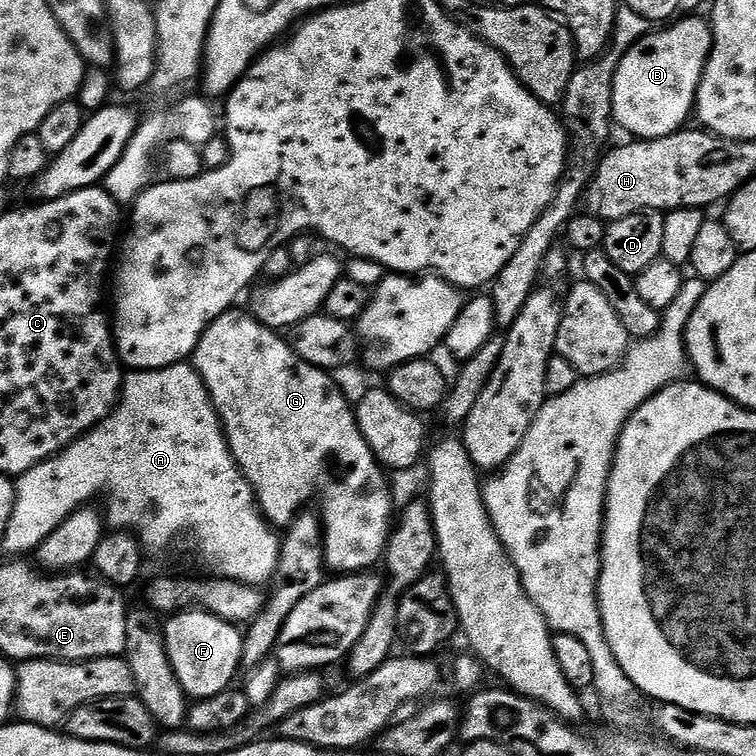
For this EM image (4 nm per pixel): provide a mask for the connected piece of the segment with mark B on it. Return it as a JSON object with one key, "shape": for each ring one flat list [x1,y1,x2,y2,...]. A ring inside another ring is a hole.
{"shape":[[680,18,659,30,649,32,622,58,612,87,612,120,619,127,621,124,629,132,629,137,641,140,662,138,666,134,679,132,689,123,696,107,696,91,712,49,709,21,692,19,696,18]]}

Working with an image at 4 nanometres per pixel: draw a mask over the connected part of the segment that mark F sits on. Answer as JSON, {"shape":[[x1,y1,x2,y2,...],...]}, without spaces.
{"shape":[[178,612,175,616,171,617,163,625,162,631,164,633,164,641,166,642,166,650,168,651,168,657,170,658,170,666,174,670,174,674,178,678,178,682,182,686,184,693,193,701,205,700,206,698,214,698,214,694,222,694,228,688,233,687,234,681,232,680,236,676,236,671,241,671,242,665,240,663,242,646,244,645,244,637,241,629,234,624,226,623,222,618,217,616,211,616,209,612]]}

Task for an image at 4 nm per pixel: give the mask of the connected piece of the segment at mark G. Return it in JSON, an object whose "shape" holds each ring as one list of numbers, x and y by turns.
{"shape":[[229,310,223,312,217,320,210,322,210,326,202,334,202,338,198,342,196,351,192,353,190,360,194,365,196,372,202,378,202,382,208,391,208,399,216,408,216,412,220,416,220,423,224,425,224,436,228,439,228,448,232,452,232,459,236,461,240,467,240,472,252,488,252,492,256,496,256,502,260,506,260,512,269,524,277,529,283,530,292,523,295,516,302,511,316,495,320,492,320,505,318,511,320,519,324,522,324,562,329,569,333,568,336,574,364,574,375,564,379,565,384,558,384,550,388,546,388,534,394,524,394,508,392,512,392,492,388,489,388,480,385,469,381,468,379,462,374,458,374,454,370,450,370,446,366,442,366,438,362,438,362,430,356,421,356,413,353,405,343,396,343,392,339,390,335,384,333,377,329,375,325,369,316,368,310,362,306,362,302,358,298,358,298,354,294,354,294,350,289,346,287,339,279,331,267,328,265,324,256,321,256,317,247,311,236,312,237,310]]}

